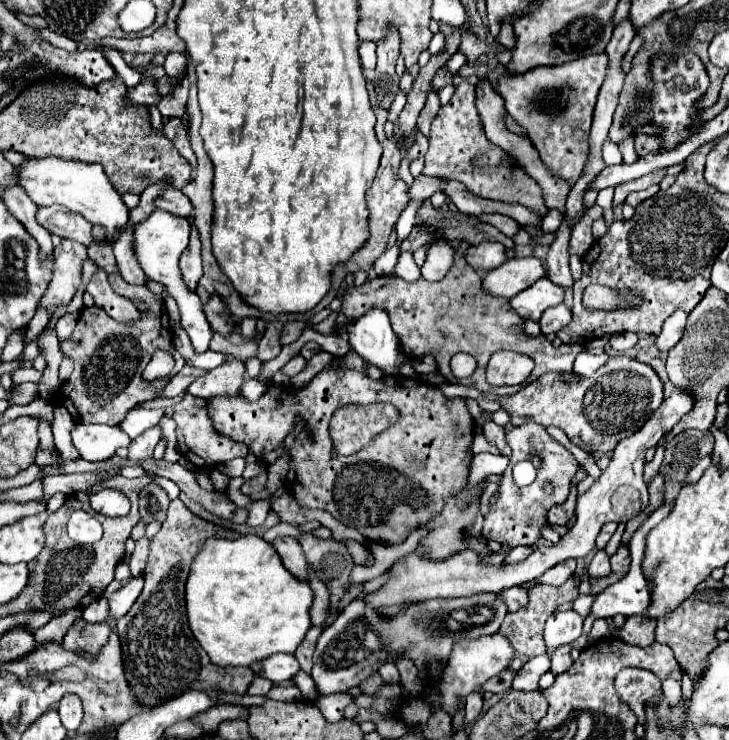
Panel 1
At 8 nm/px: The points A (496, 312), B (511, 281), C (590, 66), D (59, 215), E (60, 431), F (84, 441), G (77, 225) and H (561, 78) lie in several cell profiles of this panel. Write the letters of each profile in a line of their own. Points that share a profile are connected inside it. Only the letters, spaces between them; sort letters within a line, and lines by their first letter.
A
B
C H
D G
E
F

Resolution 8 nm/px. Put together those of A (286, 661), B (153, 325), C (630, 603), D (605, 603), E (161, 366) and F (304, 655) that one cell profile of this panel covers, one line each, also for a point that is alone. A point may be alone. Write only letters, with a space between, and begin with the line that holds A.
A
B
C D
E
F

